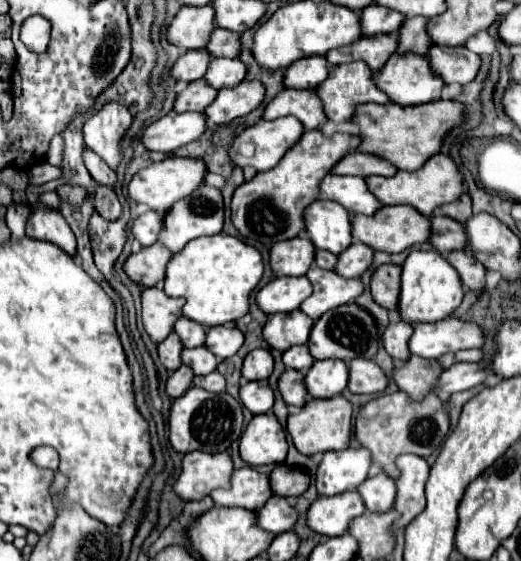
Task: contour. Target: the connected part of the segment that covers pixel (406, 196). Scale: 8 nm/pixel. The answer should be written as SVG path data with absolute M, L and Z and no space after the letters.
M443 153L433 155L419 171L399 171L393 177L367 177L365 181L373 195L377 195L377 199L381 199L385 205L411 205L427 217L433 215L435 207L457 201L465 185L465 177L457 169L455 161Z

